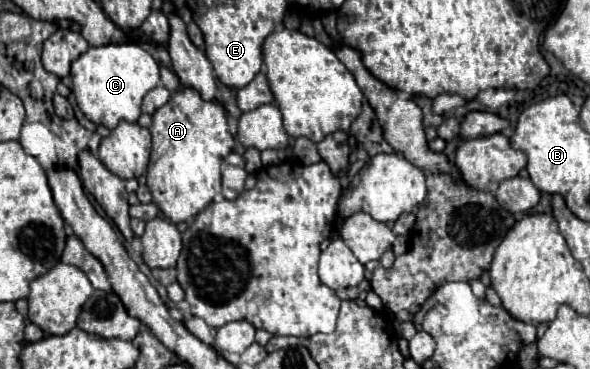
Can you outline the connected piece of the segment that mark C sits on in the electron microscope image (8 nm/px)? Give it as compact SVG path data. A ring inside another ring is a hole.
M136 43L90 47L72 63L72 93L84 117L106 129L114 129L120 121L136 123L140 105L148 91L160 85L160 67L148 51Z

